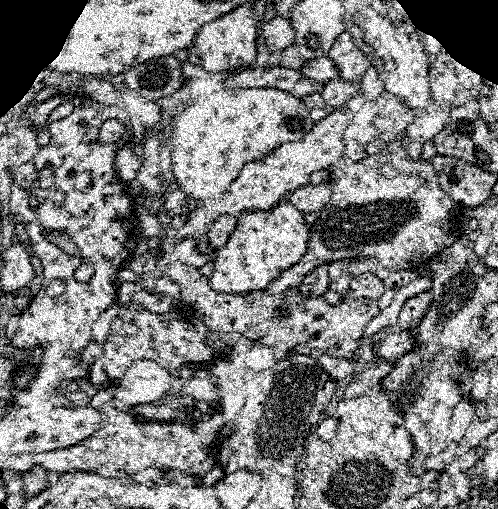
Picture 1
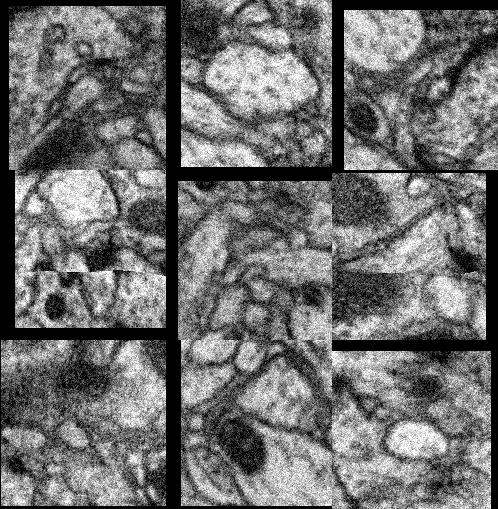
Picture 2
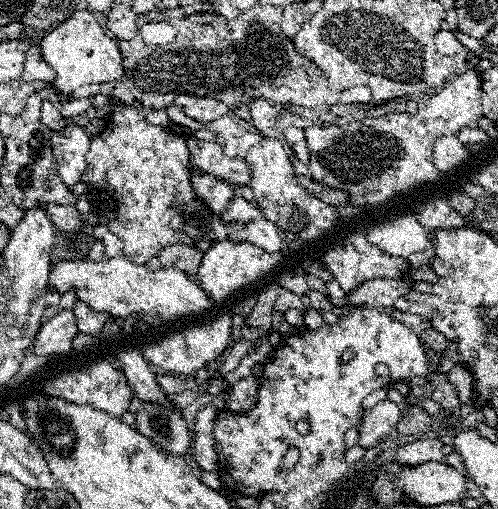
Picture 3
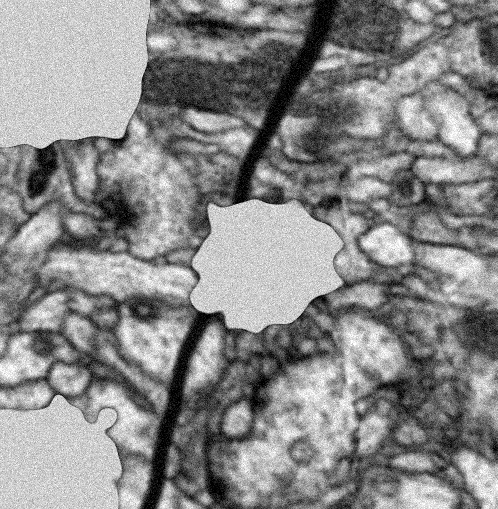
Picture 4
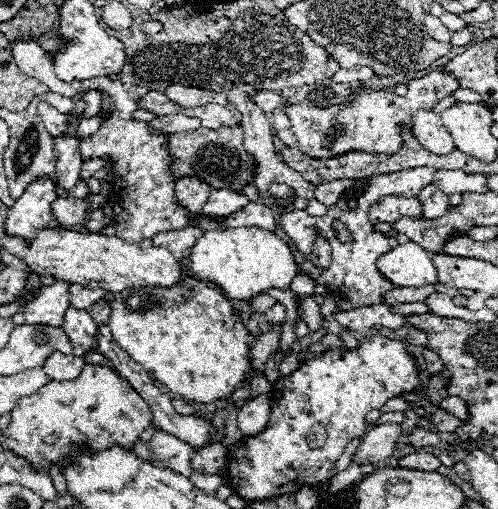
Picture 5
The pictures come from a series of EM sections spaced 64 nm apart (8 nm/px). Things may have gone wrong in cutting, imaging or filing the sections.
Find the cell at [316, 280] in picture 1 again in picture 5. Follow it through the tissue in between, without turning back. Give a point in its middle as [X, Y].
[223, 203]

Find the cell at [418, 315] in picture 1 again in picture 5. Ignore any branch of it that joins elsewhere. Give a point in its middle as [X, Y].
[184, 97]

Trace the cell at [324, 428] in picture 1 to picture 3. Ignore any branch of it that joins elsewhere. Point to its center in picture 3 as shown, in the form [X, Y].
[358, 95]

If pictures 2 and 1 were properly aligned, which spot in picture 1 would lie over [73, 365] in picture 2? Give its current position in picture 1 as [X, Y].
[423, 388]

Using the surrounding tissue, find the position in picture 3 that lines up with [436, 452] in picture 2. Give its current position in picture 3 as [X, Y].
[413, 246]

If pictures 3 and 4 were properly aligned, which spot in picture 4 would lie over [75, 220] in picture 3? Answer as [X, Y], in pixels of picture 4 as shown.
[83, 222]

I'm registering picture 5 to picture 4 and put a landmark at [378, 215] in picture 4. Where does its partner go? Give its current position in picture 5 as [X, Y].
[399, 234]

